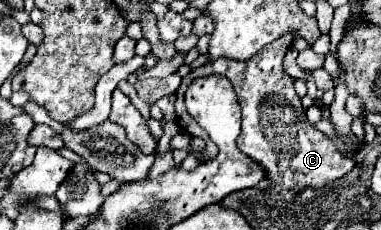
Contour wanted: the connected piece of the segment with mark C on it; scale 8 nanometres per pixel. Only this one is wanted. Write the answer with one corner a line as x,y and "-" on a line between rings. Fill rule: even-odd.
287,33
281,39
273,41
271,45
263,47
249,61
217,59
213,63
207,63
205,67
193,69
187,77
183,77
183,83
175,93
177,95
175,111
179,127
189,135
199,137
203,131
199,123
187,113
183,103
187,85
197,77
209,75
223,75
233,83
243,113
237,149
265,169
267,179
271,181
271,187
267,187
267,191
271,193
271,197
279,197
279,201
295,201
295,193
301,193
303,189
321,189
323,185
337,181
339,177
345,177
355,167
353,157
343,157
337,151
335,143
307,121
305,111
301,107
301,99
295,95
293,79
283,71
283,57
291,43
293,35

